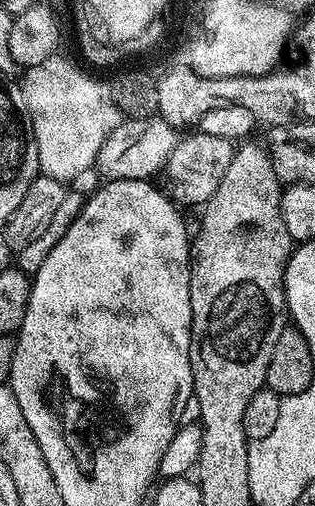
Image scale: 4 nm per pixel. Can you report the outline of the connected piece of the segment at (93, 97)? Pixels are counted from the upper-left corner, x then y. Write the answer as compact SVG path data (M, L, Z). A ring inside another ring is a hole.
M54 56L43 60L43 64L28 67L24 71L25 79L19 85L23 92L25 107L29 113L29 123L33 126L33 135L37 145L37 155L41 165L40 173L46 178L72 183L72 178L85 174L96 167L97 157L111 132L119 125L119 111L113 105L112 93L101 82L96 82L89 74L84 74L73 62Z

